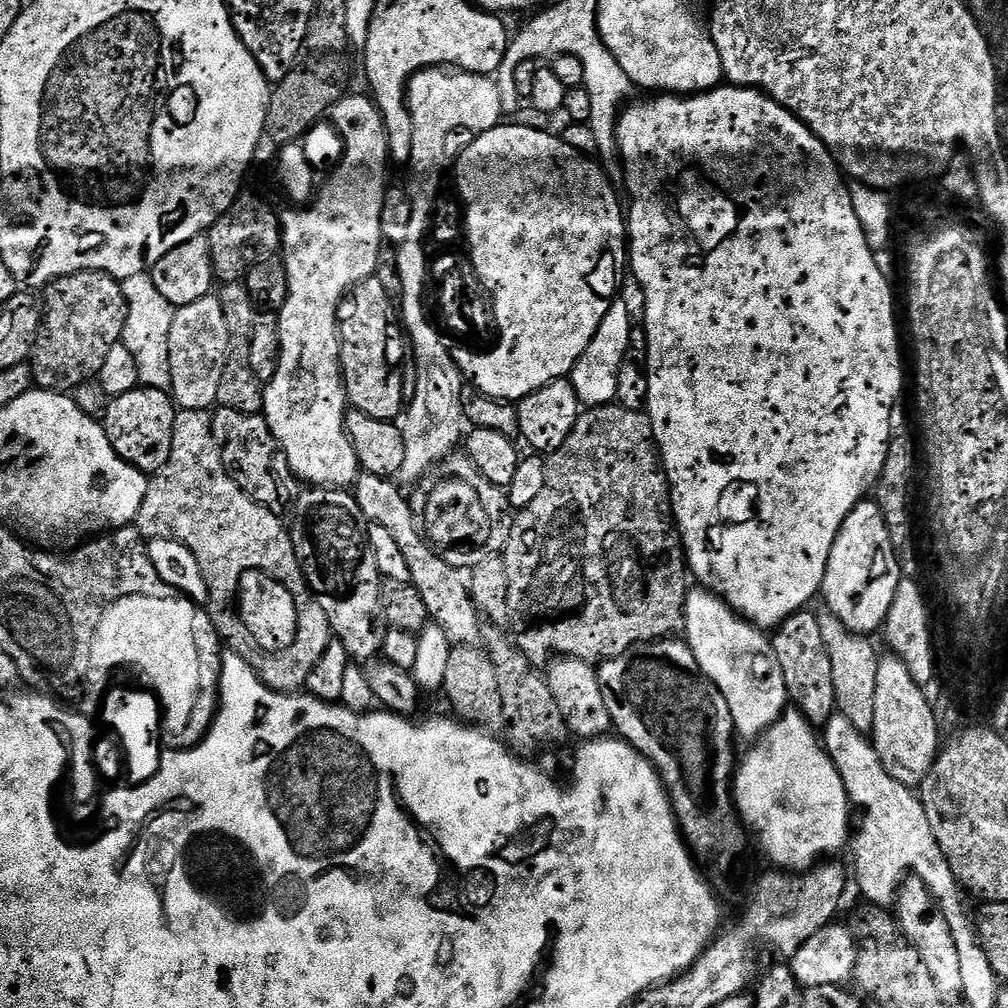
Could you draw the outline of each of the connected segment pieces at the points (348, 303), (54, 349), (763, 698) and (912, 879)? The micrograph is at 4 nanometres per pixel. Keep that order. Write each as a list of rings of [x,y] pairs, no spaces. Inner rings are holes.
[[[375,274],[367,276],[344,297],[336,311],[340,329],[340,374],[344,377],[344,393],[352,408],[379,420],[401,419],[406,408],[406,384],[388,365],[388,311],[394,308],[382,282]]]
[[[104,272],[63,276],[47,285],[42,295],[42,323],[30,357],[32,379],[37,389],[68,394],[82,382],[99,377],[106,354],[121,343],[128,303],[121,281]]]
[[[707,590],[689,591],[684,603],[684,638],[690,646],[699,668],[704,676],[714,681],[719,692],[730,707],[731,720],[735,733],[757,739],[761,733],[772,727],[786,711],[789,703],[782,666],[778,663],[777,652],[772,646],[771,639],[761,629],[751,625],[747,620],[736,615],[723,600],[712,595]]]
[[[909,874],[901,879],[900,887],[896,889],[894,915],[900,931],[918,950],[938,994],[944,997],[945,1001],[959,1001],[962,996],[962,970],[958,963],[958,948],[943,914],[934,910],[930,890],[917,876]]]

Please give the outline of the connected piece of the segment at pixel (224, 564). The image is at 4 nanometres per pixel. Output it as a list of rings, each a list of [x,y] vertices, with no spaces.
[[[177,411],[170,458],[166,458],[166,466],[149,479],[146,498],[142,498],[134,527],[141,537],[148,536],[149,541],[177,540],[194,554],[202,570],[212,628],[239,656],[252,658],[258,652],[255,642],[242,630],[239,615],[232,610],[228,612],[228,607],[233,607],[239,580],[246,571],[262,571],[280,582],[297,604],[304,665],[287,664],[284,658],[277,659],[268,676],[263,677],[264,685],[272,692],[289,694],[297,693],[307,685],[308,672],[314,670],[318,658],[322,658],[330,639],[328,619],[322,606],[314,602],[285,521],[251,500],[236,485],[234,478],[230,478],[222,462],[220,445],[214,442],[211,411]]]

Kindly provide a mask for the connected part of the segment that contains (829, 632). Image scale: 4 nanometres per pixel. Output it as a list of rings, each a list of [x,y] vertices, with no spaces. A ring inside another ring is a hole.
[[[824,610],[818,615],[818,626],[822,626],[822,642],[826,645],[826,654],[830,654],[830,671],[834,674],[834,694],[836,695],[836,712],[839,715],[850,718],[859,732],[871,733],[874,726],[874,689],[878,686],[878,666],[881,653],[876,653],[876,648],[871,644],[867,635],[859,632],[851,632],[833,612]]]

